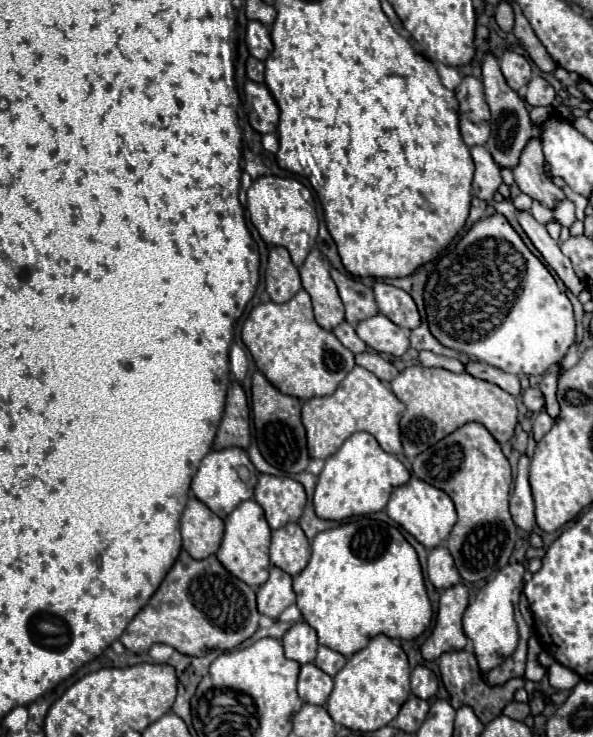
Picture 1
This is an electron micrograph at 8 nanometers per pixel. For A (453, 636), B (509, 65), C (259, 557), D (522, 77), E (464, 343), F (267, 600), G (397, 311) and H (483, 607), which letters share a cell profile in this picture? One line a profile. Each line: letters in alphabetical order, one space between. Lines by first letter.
A
B D
C
E
F
G
H

